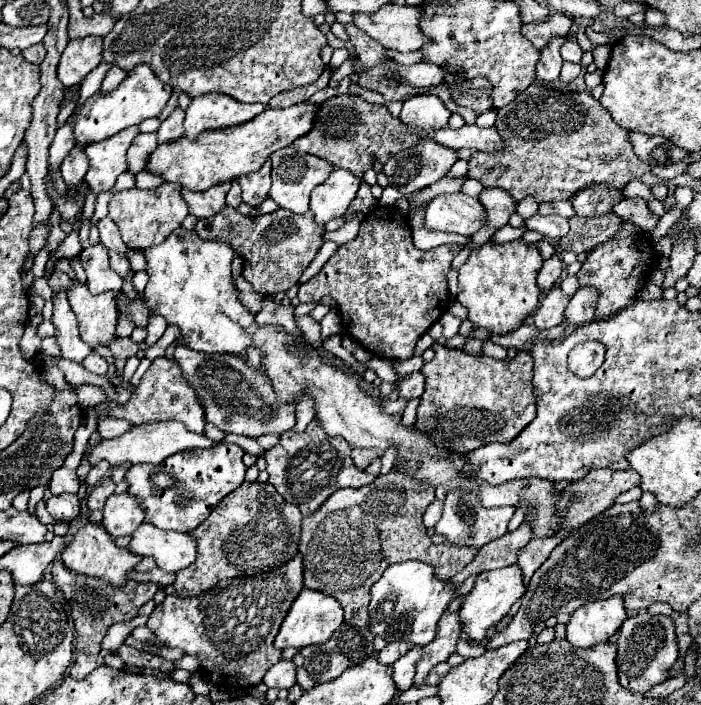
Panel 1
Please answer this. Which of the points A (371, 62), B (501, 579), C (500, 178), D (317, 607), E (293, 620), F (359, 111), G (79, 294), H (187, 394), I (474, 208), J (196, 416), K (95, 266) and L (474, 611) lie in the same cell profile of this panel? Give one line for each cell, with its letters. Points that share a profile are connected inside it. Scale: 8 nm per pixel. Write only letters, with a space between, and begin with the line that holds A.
A
B L
C
D E
F
G
H J
I
K

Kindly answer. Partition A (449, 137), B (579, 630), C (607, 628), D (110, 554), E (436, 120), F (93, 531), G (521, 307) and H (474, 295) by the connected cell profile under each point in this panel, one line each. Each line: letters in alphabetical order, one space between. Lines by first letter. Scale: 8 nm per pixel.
A
B C
D F
E
G H

